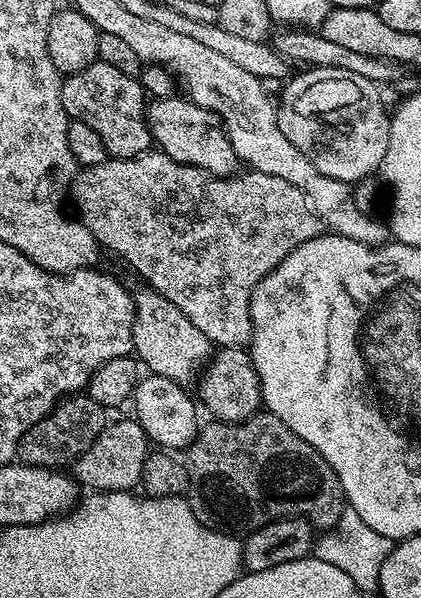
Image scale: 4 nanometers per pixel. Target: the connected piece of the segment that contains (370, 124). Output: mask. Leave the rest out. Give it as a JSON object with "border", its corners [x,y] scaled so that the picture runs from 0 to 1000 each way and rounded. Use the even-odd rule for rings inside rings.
{"border":[[[729,114],[722,124],[703,122],[672,145],[672,166],[658,171],[667,221],[686,227],[686,241],[705,241],[743,274],[753,274],[753,288],[772,294],[791,294],[812,304],[850,308],[860,298],[879,298],[910,276],[914,247],[924,247],[924,214],[929,201],[924,184],[910,179],[910,164],[900,159],[903,145],[893,139],[867,134],[867,127],[848,127],[838,120],[819,120],[819,114]]]}

